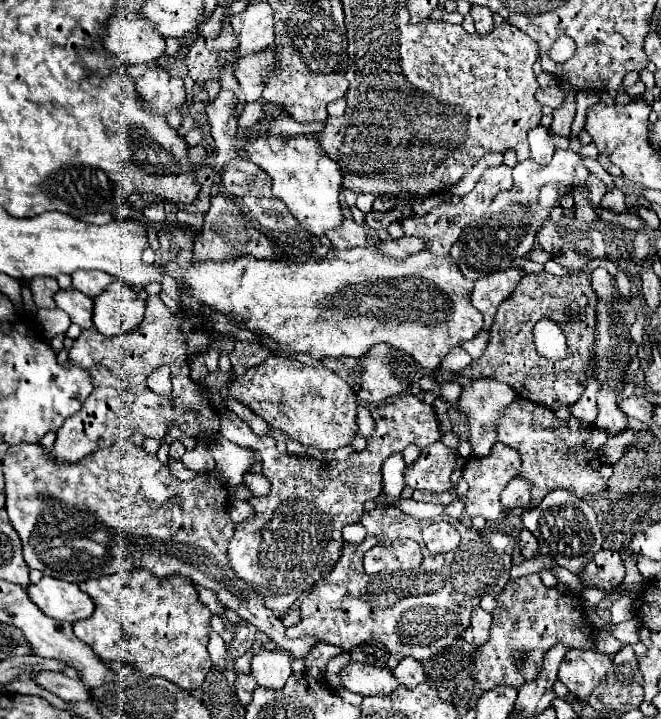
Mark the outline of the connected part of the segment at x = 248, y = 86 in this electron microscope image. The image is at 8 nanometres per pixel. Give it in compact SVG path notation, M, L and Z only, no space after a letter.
M276 46L266 48L262 52L254 52L238 60L236 78L242 90L244 102L256 102L262 96L266 78L276 72L276 62L278 62Z

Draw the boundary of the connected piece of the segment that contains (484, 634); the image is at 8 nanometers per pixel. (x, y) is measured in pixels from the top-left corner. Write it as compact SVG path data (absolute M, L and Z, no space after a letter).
M476 610L472 612L472 630L474 630L474 644L482 646L486 644L486 638L490 636L490 624L492 624L492 614L484 612L484 610Z

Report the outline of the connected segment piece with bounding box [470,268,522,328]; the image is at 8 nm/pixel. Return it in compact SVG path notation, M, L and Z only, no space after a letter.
M508 268L508 270L490 274L490 276L474 282L470 302L474 308L478 308L482 312L486 328L490 328L494 324L494 314L496 314L498 306L514 292L520 278L522 278L520 268Z

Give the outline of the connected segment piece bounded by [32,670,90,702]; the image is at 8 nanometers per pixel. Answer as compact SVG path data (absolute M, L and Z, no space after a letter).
M32 672L34 682L46 690L50 690L52 694L56 694L58 698L66 700L66 702L76 702L76 700L88 700L90 692L88 688L80 682L80 680L72 680L62 672Z

